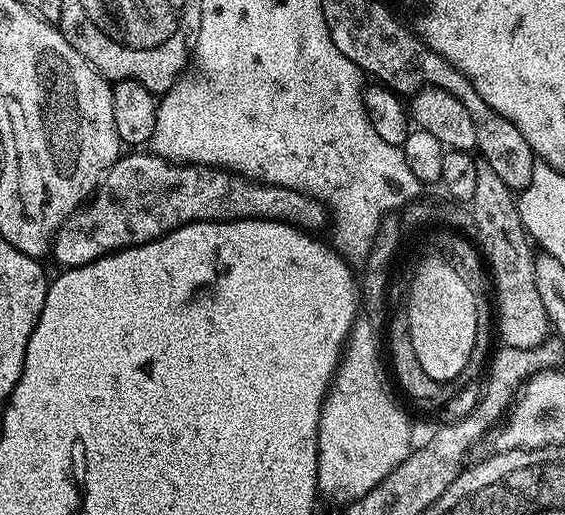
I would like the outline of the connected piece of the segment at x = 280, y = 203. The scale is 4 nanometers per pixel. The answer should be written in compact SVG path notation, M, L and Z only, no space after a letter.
M128 151L109 167L90 200L81 205L75 213L64 218L64 222L60 224L50 242L50 257L53 257L60 267L85 265L108 253L127 249L130 245L145 245L147 241L163 237L165 233L180 226L189 225L193 221L248 220L250 218L280 220L304 232L318 233L325 227L328 214L330 217L330 209L323 200L290 193L278 186L249 181L231 170L209 165L171 162L151 151Z

